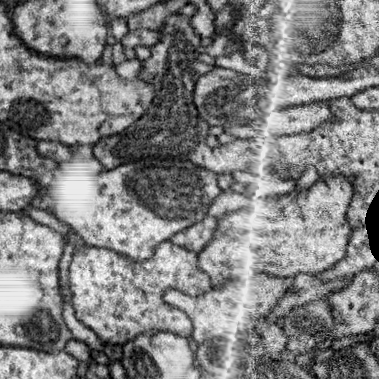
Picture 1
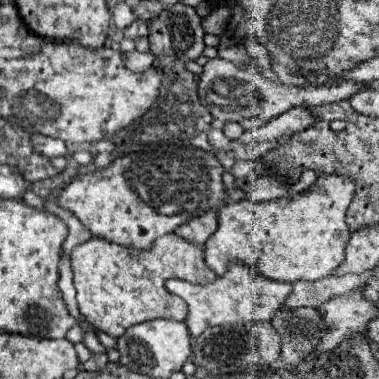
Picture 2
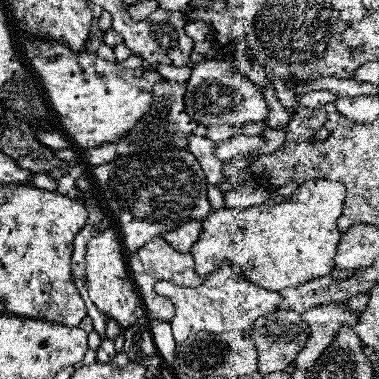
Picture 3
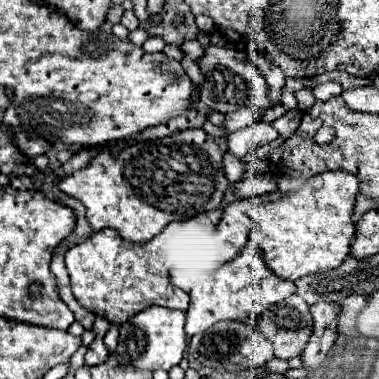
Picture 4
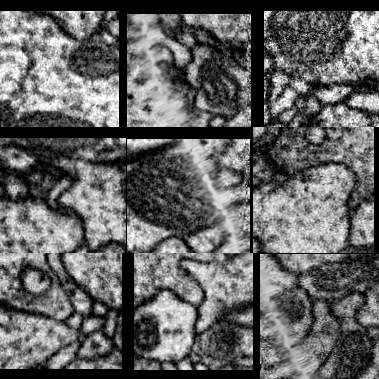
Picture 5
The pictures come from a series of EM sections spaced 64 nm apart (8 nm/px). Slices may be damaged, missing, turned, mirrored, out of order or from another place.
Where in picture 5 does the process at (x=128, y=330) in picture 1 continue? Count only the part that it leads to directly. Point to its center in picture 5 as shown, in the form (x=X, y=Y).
(x=115, y=267)

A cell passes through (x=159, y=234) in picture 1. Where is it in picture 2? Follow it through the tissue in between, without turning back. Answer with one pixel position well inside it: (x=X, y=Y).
(x=142, y=196)

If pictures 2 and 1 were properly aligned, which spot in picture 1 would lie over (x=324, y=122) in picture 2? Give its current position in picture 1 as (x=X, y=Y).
(x=325, y=116)

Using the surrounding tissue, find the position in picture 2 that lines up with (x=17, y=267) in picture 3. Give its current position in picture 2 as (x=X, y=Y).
(x=0, y=277)

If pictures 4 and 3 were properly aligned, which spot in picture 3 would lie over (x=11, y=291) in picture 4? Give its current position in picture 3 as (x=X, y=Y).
(x=28, y=281)

